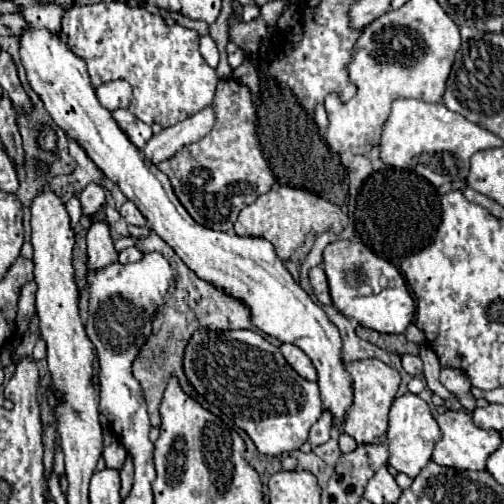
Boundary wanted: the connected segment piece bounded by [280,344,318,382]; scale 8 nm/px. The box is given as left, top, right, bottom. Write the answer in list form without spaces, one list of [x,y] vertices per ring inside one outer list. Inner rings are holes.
[[[282,344],[280,350],[282,350],[286,362],[288,362],[288,364],[290,364],[302,378],[312,380],[312,382],[318,378],[318,376],[316,376],[316,368],[314,368],[314,364],[310,362],[310,358],[308,358],[298,346],[294,346],[294,344]]]

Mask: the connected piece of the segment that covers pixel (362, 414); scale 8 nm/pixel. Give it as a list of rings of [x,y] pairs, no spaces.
[[[378,358],[356,360],[356,362],[348,364],[348,372],[352,376],[352,386],[354,386],[354,404],[346,414],[342,432],[350,434],[358,444],[370,444],[386,434],[388,410],[398,392],[400,374],[392,366],[386,366],[384,362],[380,362]]]

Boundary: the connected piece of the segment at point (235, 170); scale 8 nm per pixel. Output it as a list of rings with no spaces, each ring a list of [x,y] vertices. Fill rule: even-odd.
[[[220,80],[214,110],[216,124],[210,134],[206,134],[200,142],[184,146],[178,154],[160,162],[158,168],[170,178],[178,200],[198,224],[228,232],[232,230],[240,210],[270,190],[274,176],[258,142],[254,124],[256,110],[252,106],[248,88],[236,80]],[[234,94],[242,94],[242,98]]]

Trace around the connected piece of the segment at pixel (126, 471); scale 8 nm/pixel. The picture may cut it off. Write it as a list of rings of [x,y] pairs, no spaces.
[[[126,456],[124,466],[122,466],[122,470],[120,470],[120,478],[122,478],[122,490],[120,490],[120,496],[122,496],[122,500],[130,494],[130,488],[132,488],[132,476],[134,476],[134,464],[132,464],[132,458]]]

